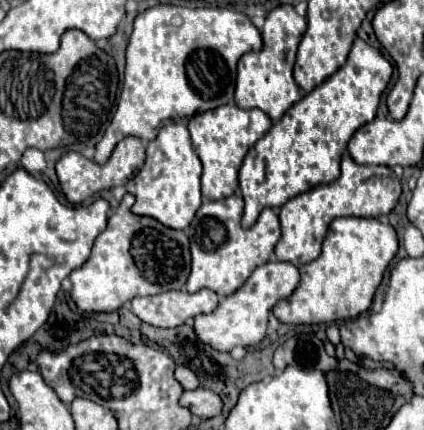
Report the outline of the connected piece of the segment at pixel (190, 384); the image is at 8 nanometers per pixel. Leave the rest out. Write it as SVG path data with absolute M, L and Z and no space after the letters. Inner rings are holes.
M178 366L176 368L176 380L182 384L184 390L194 390L198 386L196 374L190 368L186 368L186 366Z

